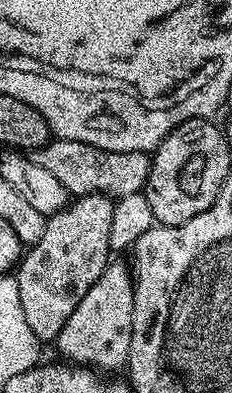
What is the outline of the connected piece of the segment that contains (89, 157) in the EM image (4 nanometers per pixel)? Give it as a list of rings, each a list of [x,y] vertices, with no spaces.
[[[54,138],[55,153],[51,153],[51,163],[55,177],[69,191],[70,196],[102,194],[110,197],[138,194],[144,188],[149,176],[150,156],[143,151],[131,153],[115,153],[107,149],[99,149],[95,145],[87,145],[70,139]]]

